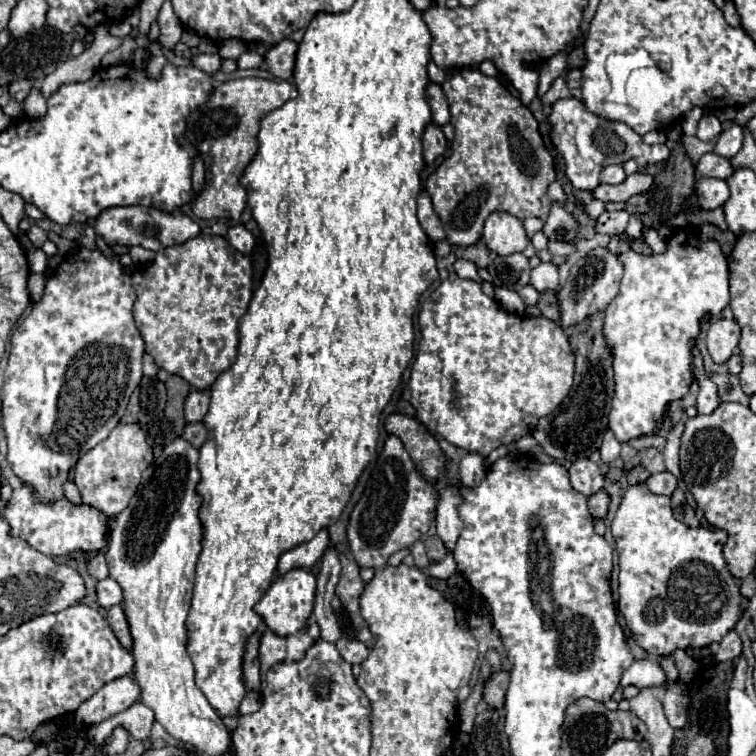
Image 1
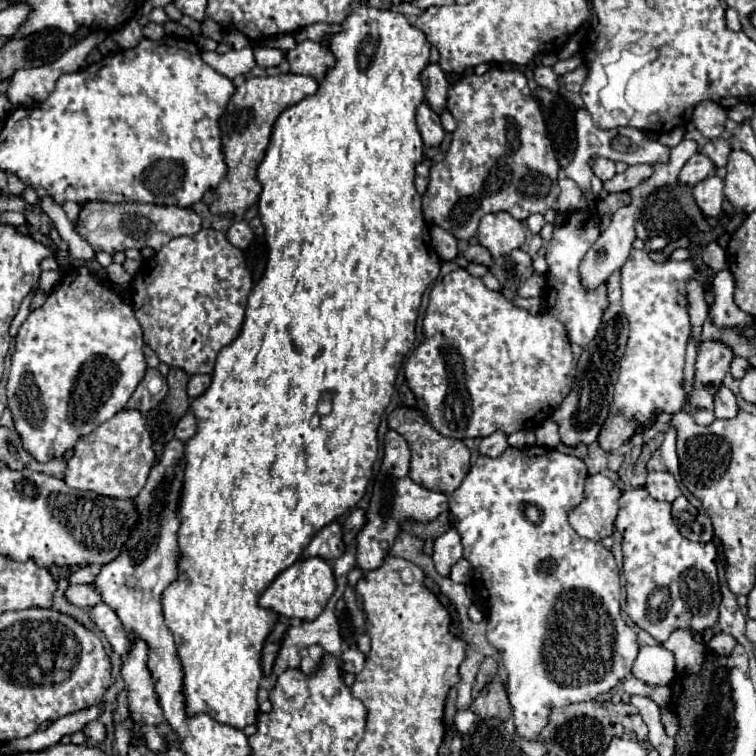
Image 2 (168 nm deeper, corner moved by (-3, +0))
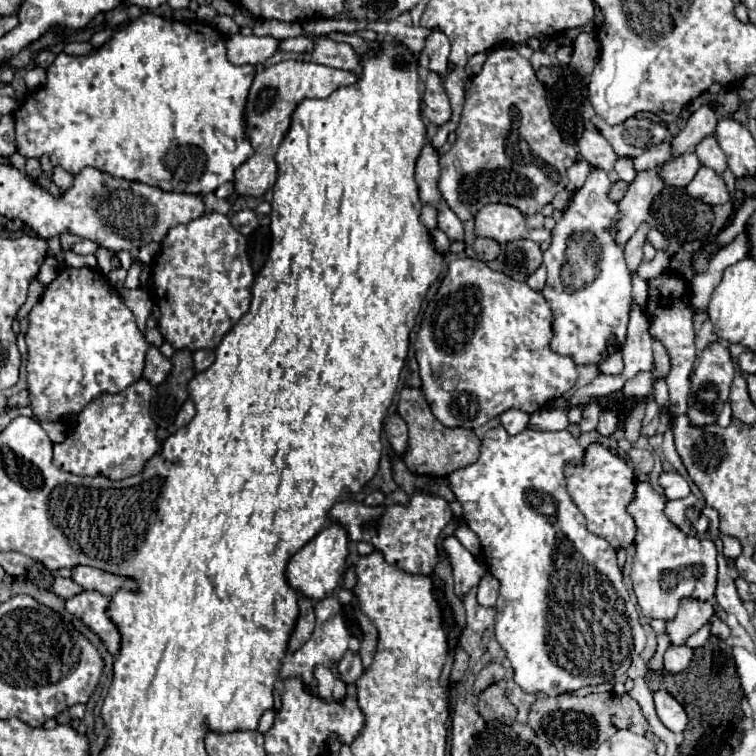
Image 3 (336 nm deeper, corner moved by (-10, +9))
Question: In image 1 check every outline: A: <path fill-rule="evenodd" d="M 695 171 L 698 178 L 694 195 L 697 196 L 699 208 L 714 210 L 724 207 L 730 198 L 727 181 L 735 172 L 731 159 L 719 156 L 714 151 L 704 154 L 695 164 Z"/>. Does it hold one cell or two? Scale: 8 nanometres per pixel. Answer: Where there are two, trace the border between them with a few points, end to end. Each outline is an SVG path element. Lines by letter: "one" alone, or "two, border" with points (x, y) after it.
A: two, border (698, 176), (713, 176), (727, 180)

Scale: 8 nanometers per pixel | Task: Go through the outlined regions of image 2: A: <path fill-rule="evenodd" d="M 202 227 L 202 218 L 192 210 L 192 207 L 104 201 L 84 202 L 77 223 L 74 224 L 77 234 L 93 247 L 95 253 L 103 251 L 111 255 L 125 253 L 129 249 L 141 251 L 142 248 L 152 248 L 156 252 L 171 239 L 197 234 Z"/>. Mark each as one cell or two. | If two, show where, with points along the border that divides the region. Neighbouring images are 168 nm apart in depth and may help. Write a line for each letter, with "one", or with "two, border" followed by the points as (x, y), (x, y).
A: one

